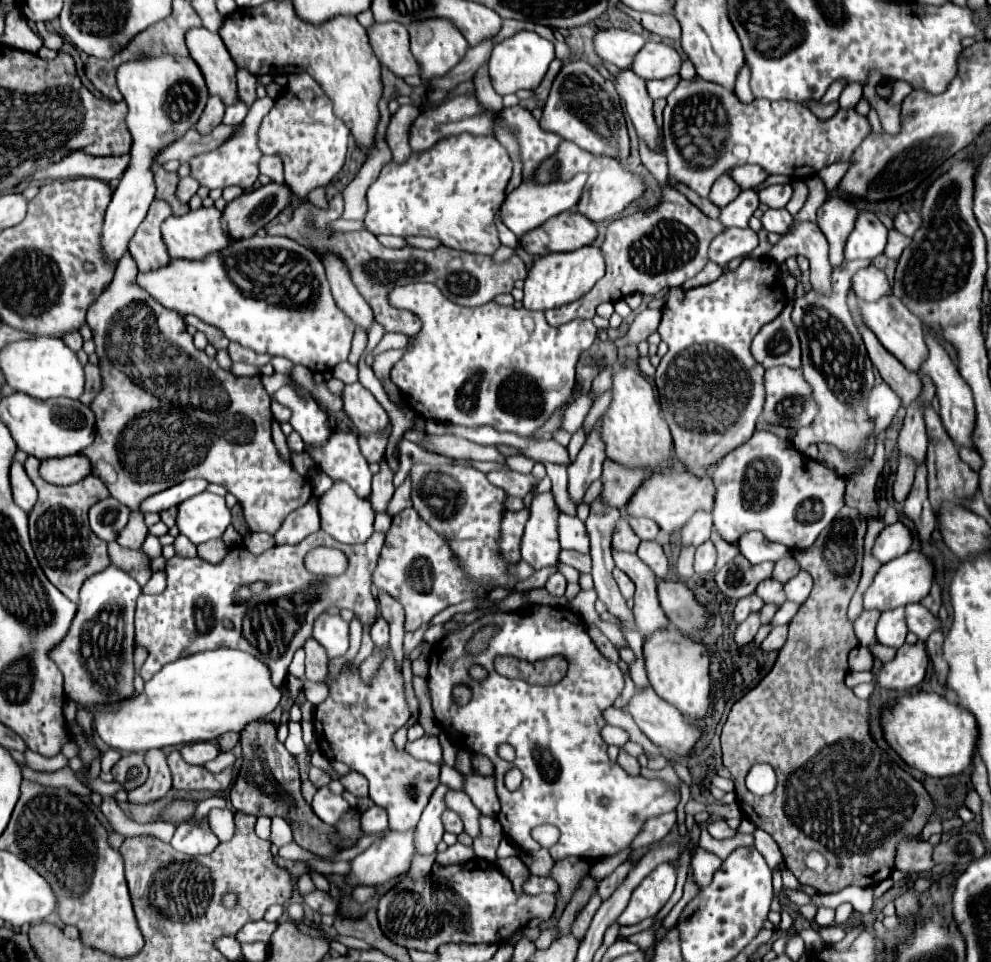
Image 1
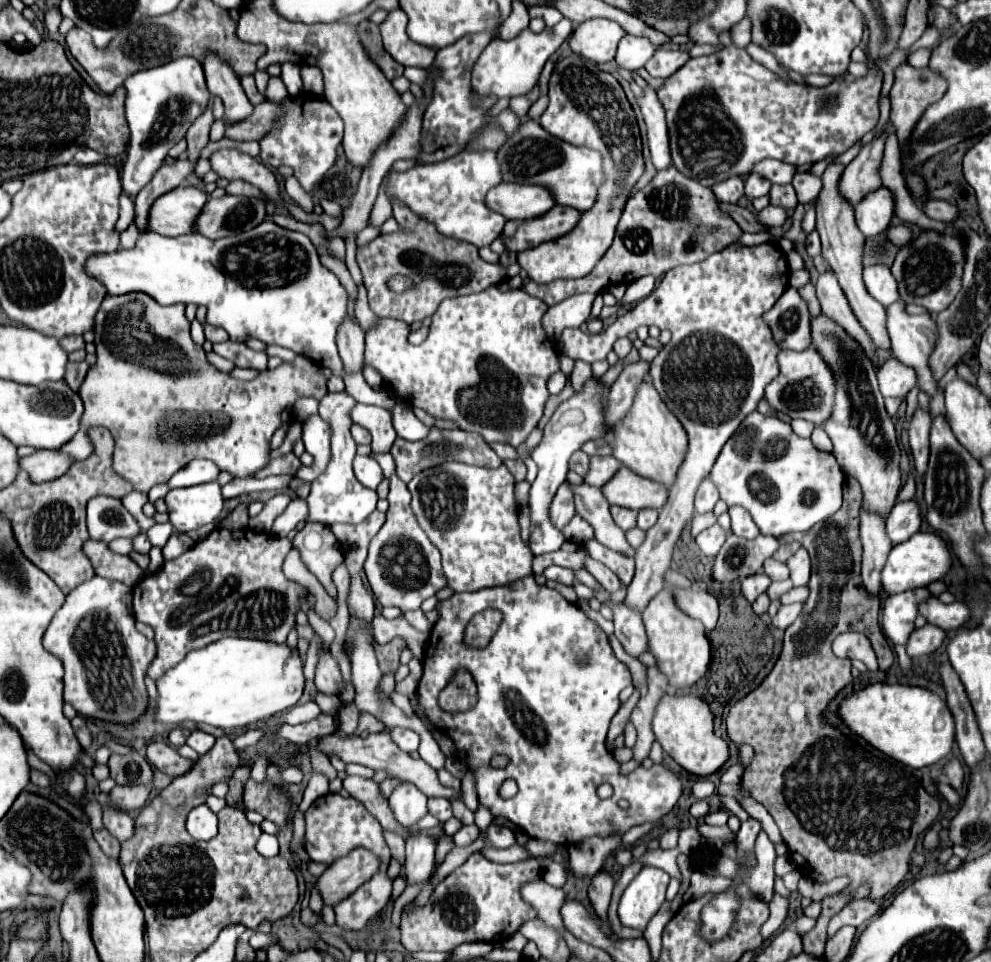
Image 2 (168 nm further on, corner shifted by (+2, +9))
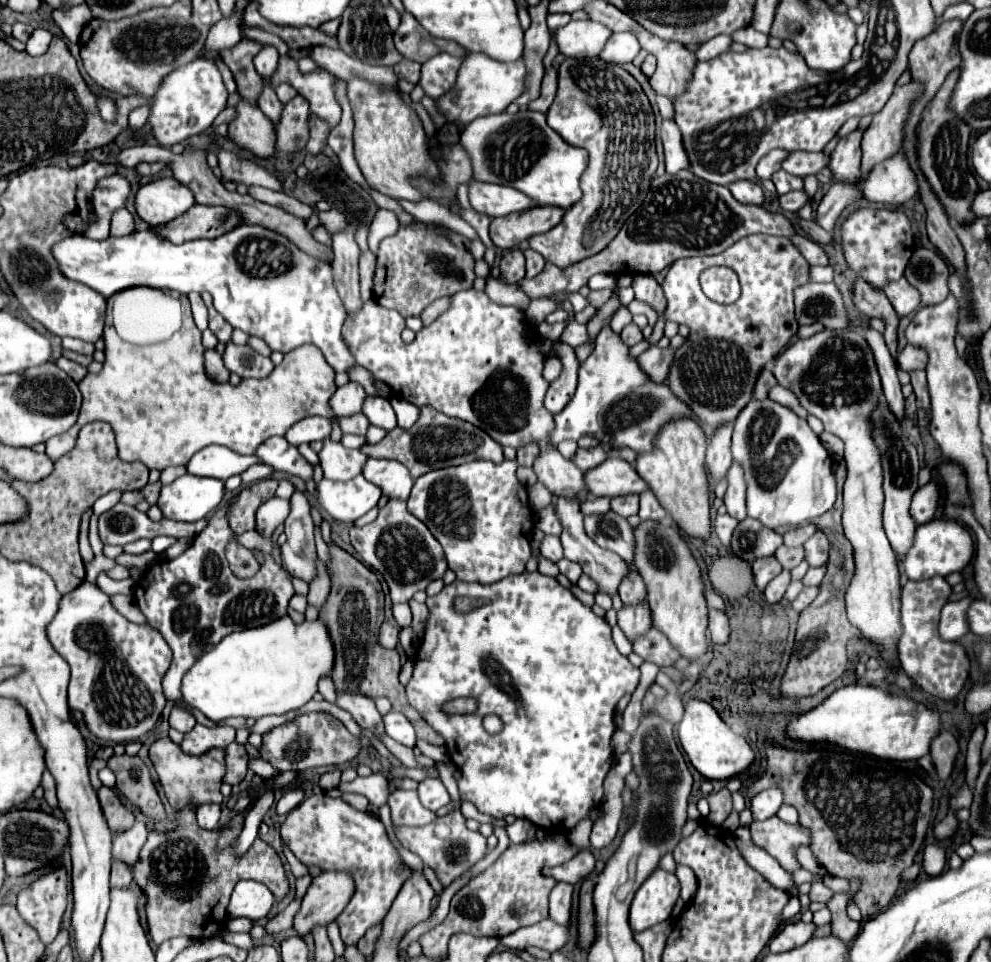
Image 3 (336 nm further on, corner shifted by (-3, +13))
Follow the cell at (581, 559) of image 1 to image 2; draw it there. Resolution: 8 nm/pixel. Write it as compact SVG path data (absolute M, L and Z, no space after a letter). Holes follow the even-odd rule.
M588 556L588 560L584 562L584 568L598 580L598 584L606 590L606 592L616 592L622 584L618 580L618 576L614 572L610 572L604 564L600 564L598 560L592 560L592 556Z

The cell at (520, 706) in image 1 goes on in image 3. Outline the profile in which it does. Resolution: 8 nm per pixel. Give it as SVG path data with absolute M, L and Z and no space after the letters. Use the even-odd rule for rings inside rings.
M523 572L515 574L509 578L503 578L495 584L471 584L471 582L461 582L455 580L453 584L447 584L437 596L427 598L429 606L429 616L425 620L425 630L423 630L423 640L415 656L415 670L409 680L409 690L407 690L407 700L409 704L423 716L423 720L445 740L445 748L453 764L461 770L461 780L459 780L459 796L461 802L469 800L471 804L477 806L479 812L495 816L495 818L505 818L507 814L513 814L517 818L525 818L533 822L535 826L549 830L549 832L569 832L579 820L589 818L589 810L599 806L603 802L603 780L611 768L613 762L613 750L611 750L611 736L617 730L615 726L615 708L617 702L627 694L635 692L639 684L639 668L635 668L623 654L613 644L611 638L611 626L605 622L605 618L599 618L593 614L593 610L585 604L581 604L571 590L563 588L555 578L543 576L541 572ZM457 596L467 596L467 598L483 598L487 600L483 606L477 606L469 612L457 612L453 606L453 600ZM455 698L475 698L477 700L477 710L473 714L445 714L443 704L451 702ZM487 714L495 714L503 722L503 730L497 734L489 734L483 728L483 718ZM487 764L495 764L493 770L485 772Z

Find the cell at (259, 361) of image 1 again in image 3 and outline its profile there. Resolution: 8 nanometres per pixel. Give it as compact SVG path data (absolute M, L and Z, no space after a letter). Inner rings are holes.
M227 342L225 354L223 354L225 368L233 374L239 374L241 378L265 378L273 372L273 362L249 346L237 346L233 342Z

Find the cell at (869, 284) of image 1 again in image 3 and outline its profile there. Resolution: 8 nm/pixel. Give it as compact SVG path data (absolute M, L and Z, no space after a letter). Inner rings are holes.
M905 278L889 284L885 294L899 316L909 316L921 308L921 294L917 294L917 290Z

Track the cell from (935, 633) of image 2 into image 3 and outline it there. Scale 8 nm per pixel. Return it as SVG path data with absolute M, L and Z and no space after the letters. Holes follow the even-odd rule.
M963 598L959 602L949 602L941 610L939 634L943 640L959 640L969 632L969 622L965 618L965 612L969 610L971 602L973 598Z

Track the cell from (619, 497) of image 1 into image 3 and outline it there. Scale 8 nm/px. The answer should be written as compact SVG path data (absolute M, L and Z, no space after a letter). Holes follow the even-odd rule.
M593 446L593 448L577 448L575 456L571 458L571 462L577 464L577 468L581 468L583 472L595 468L597 464L601 464L607 458L605 448L601 446Z

